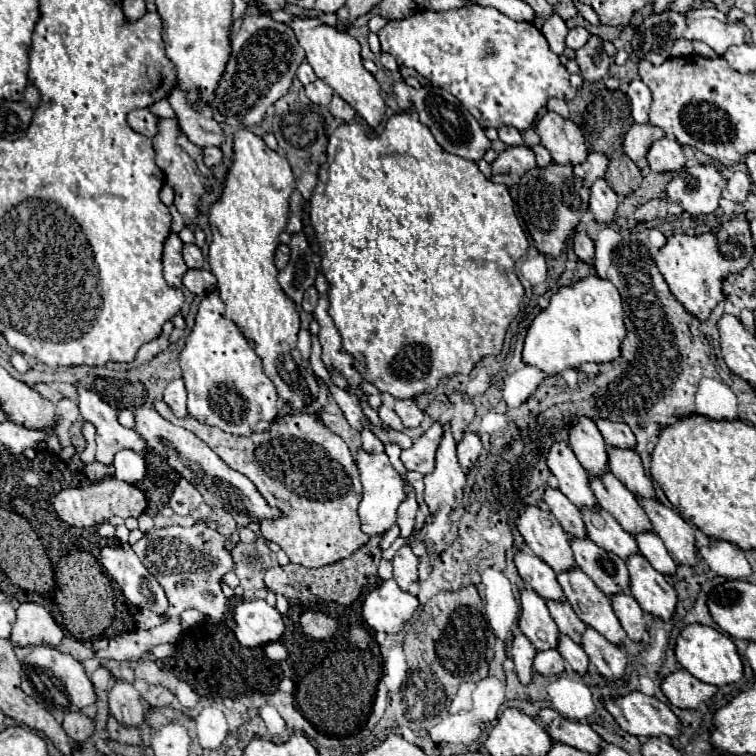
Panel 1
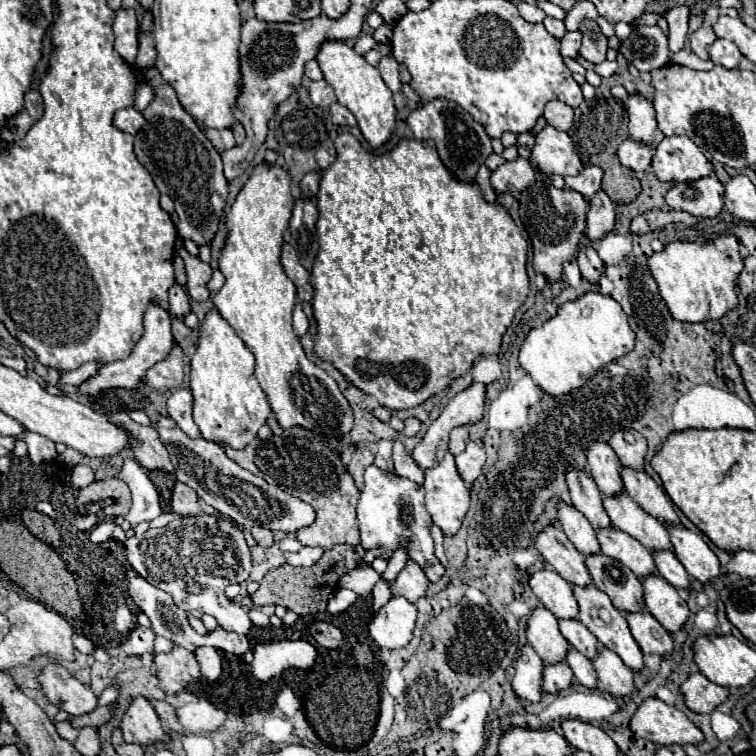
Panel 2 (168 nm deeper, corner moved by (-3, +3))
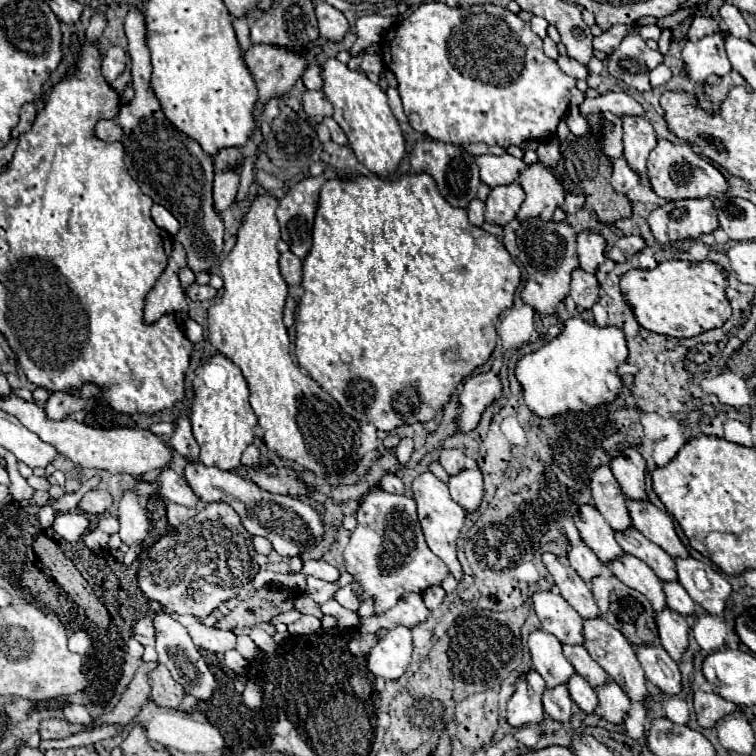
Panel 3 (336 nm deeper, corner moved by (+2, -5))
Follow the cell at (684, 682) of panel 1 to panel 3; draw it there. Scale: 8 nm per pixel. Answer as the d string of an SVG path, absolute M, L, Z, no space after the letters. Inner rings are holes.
M697 691L695 697L693 697L693 703L695 703L697 721L699 721L701 727L715 727L715 723L719 719L723 719L725 715L731 715L731 713L739 713L741 711L741 707L737 707L735 703L725 701L717 693Z

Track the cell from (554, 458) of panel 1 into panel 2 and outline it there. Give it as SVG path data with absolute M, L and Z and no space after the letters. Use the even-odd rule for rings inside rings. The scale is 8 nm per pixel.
M570 465L566 469L566 483L572 495L572 505L592 523L592 527L608 527L610 519L602 507L602 493L594 479L586 471Z

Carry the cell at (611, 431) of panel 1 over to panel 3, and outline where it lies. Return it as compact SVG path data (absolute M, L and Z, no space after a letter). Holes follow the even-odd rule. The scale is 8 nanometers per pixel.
M625 449L611 461L611 471L627 499L645 499L645 459L635 449Z

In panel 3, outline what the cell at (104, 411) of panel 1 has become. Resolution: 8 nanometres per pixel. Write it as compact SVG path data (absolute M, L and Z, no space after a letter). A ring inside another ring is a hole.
M165 469L159 477L161 483L161 495L173 503L185 505L185 507L197 507L199 497L193 493L193 489L187 485L183 477L179 477L173 469Z

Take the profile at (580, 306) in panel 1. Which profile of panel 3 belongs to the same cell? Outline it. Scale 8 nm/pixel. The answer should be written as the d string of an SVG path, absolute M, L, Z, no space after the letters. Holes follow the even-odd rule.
M567 319L559 337L539 351L525 355L515 369L527 407L537 417L555 417L569 411L589 411L613 403L623 389L617 367L627 359L627 341L617 327L597 327L583 319Z

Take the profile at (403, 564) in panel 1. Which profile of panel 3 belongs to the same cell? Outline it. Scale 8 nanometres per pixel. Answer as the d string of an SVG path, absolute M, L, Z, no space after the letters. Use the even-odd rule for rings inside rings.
M407 593L407 595L403 595L403 599L399 599L399 603L395 607L391 607L387 611L387 615L381 615L379 619L375 619L375 617L363 619L359 629L363 633L375 633L381 627L395 629L397 625L413 629L415 625L423 623L427 619L427 615L429 615L429 611L423 605L423 597L415 595L415 593Z

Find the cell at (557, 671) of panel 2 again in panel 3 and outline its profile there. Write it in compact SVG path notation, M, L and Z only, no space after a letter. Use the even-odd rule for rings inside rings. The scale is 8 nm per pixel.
M555 687L555 689L547 689L543 693L543 707L545 713L559 723L567 723L573 715L573 701L567 693L567 687Z

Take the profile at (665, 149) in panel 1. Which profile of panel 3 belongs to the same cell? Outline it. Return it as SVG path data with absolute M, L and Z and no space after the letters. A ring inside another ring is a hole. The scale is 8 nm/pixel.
M657 139L657 147L649 153L647 169L651 189L665 201L721 197L729 189L729 183L725 181L721 171L715 169L709 161L705 161L701 155L693 153L687 143L671 143L667 139Z

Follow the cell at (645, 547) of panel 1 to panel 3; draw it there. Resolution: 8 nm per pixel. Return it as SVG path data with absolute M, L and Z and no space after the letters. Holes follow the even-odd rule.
M663 583L663 591L665 591L665 597L667 597L667 605L673 611L677 611L683 617L695 613L695 603L687 595L687 591L683 589L681 583Z

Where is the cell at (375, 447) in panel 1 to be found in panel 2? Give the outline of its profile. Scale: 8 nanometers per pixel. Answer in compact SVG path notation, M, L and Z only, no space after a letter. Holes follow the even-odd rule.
M386 439L376 441L376 457L374 457L374 465L384 469L384 471L392 471L394 473L394 465L392 465L392 443Z

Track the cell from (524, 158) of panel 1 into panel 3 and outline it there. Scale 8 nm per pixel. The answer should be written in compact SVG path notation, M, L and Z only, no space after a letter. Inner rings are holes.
M517 183L491 189L491 193L485 201L485 205L487 205L485 221L505 227L507 223L511 223L515 219L523 199L525 199L525 191Z

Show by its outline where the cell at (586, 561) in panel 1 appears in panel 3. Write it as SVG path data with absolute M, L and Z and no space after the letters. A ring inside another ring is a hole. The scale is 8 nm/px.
M599 575L595 579L591 579L591 591L595 595L597 607L601 617L615 627L617 631L623 633L623 637L633 645L659 645L659 635L657 635L657 623L655 623L655 611L649 603L649 599L645 595L641 595L639 591L627 587L625 583L621 583L615 575Z

